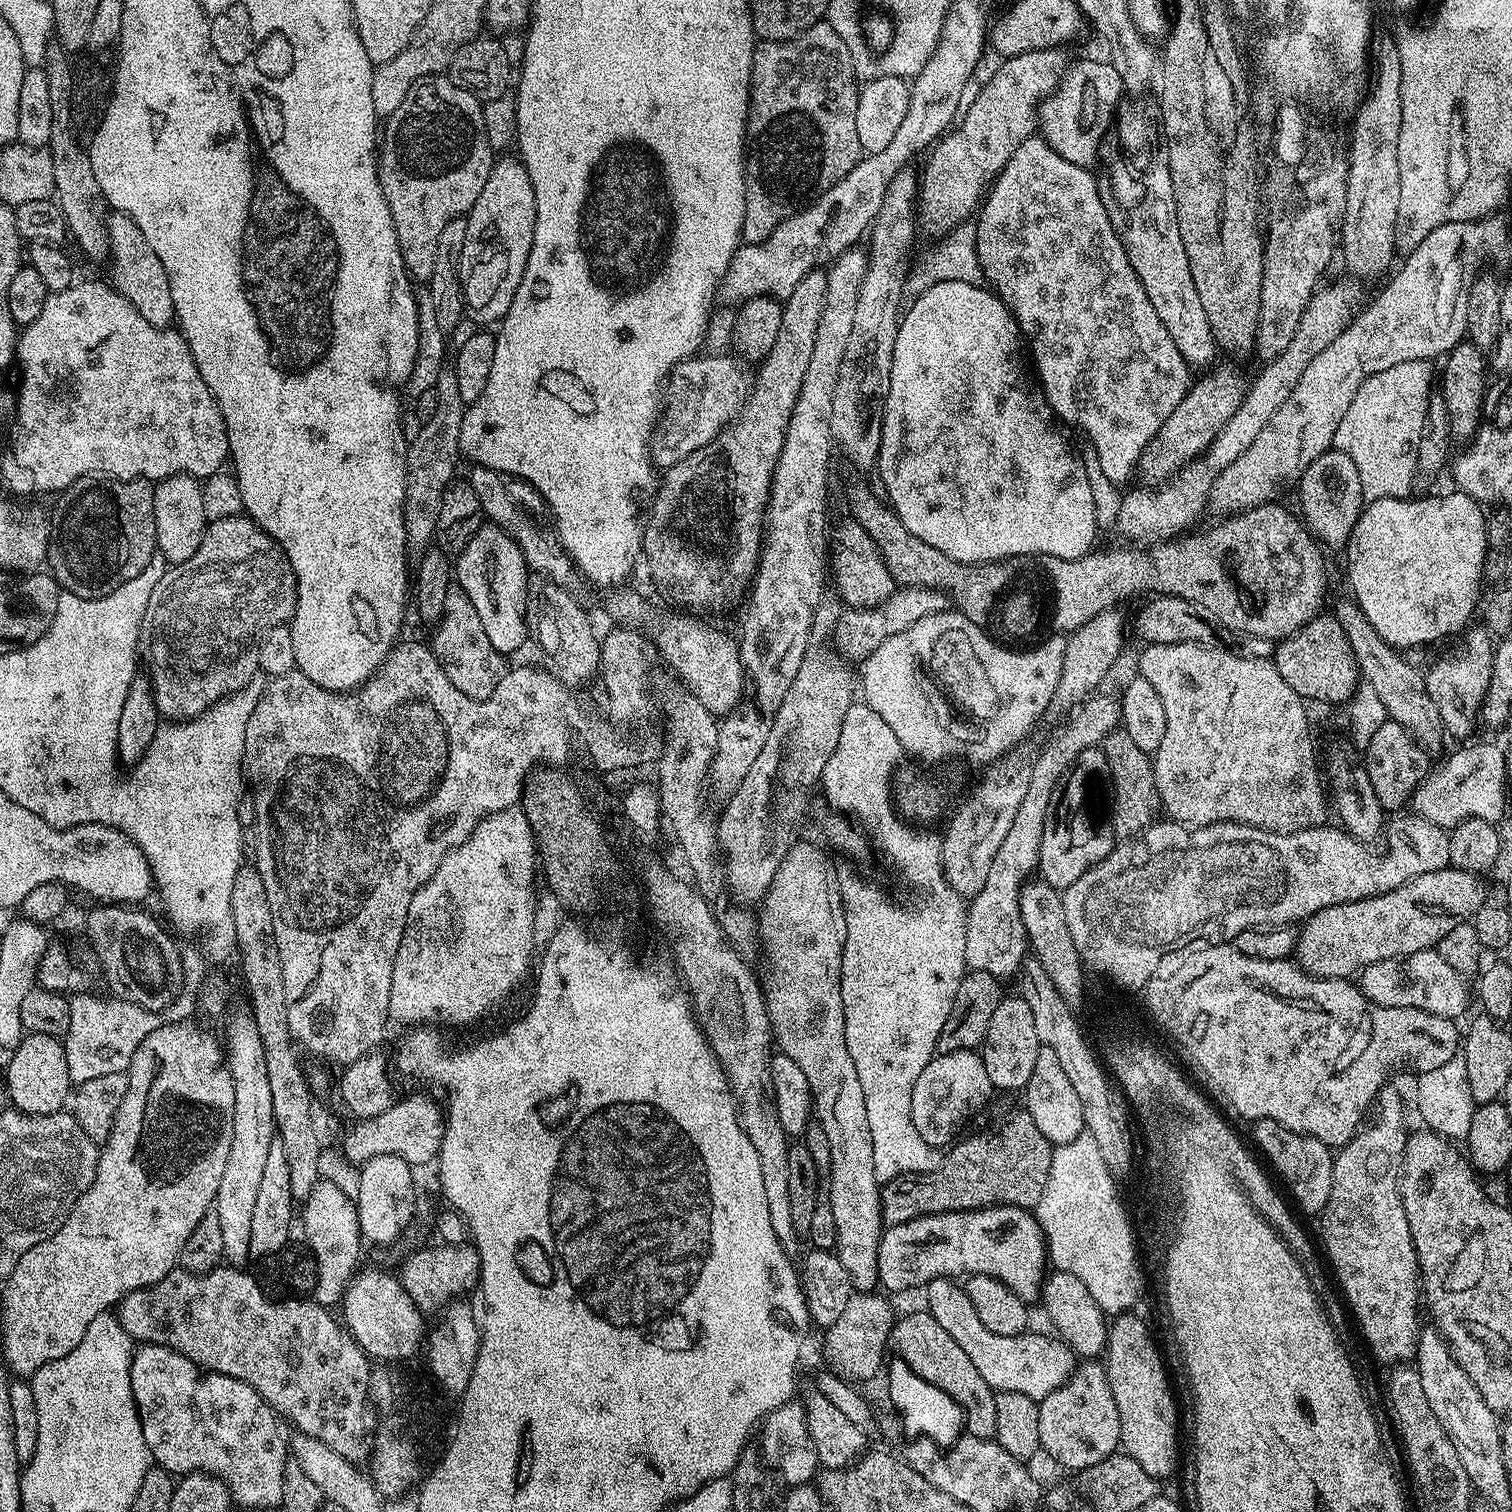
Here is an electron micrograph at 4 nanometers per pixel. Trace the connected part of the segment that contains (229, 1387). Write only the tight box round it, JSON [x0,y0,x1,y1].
[130,1344,286,1509]

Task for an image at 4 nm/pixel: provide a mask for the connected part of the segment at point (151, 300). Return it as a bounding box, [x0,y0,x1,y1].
[107,211,176,328]

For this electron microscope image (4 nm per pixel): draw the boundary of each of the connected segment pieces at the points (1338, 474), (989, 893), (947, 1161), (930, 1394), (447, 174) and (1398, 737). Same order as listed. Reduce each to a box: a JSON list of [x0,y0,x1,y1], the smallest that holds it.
[[1300,450,1365,545],[964,696,1122,978],[880,1110,1053,1225],[886,1357,964,1448],[378,74,494,281],[1362,719,1430,810]]

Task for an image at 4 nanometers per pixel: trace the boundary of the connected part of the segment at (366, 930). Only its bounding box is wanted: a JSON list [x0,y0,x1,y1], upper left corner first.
[244,640,566,1066]

